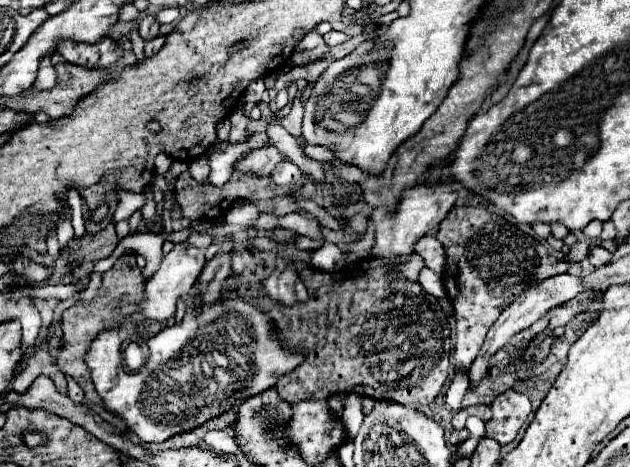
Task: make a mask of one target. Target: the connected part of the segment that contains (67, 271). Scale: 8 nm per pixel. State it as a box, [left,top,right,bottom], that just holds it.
[50,223,118,283]

